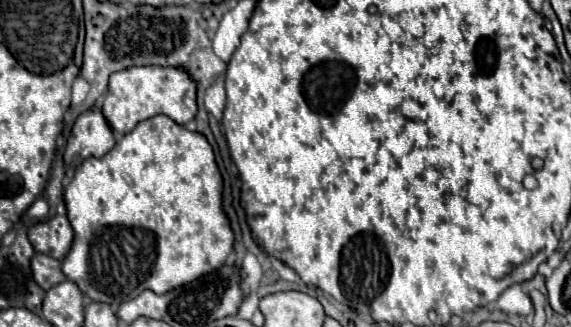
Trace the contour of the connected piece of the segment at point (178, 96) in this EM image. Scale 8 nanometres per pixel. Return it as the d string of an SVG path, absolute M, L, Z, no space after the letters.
M130 67L120 73L112 73L108 95L102 105L110 129L116 135L130 133L140 121L154 115L168 115L178 125L186 125L196 115L196 83L188 73L174 67Z

